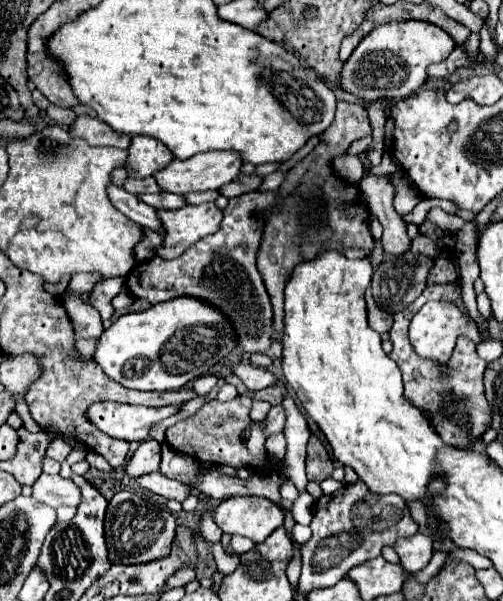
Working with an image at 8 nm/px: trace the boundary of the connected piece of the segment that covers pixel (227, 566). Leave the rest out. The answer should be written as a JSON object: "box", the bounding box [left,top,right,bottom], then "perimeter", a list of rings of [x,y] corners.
{"box":[211,546,240,575],"perimeter":[[[217,546],[211,548],[217,570],[224,575],[232,573],[240,563],[240,558],[232,558],[222,552],[217,552]]]}

